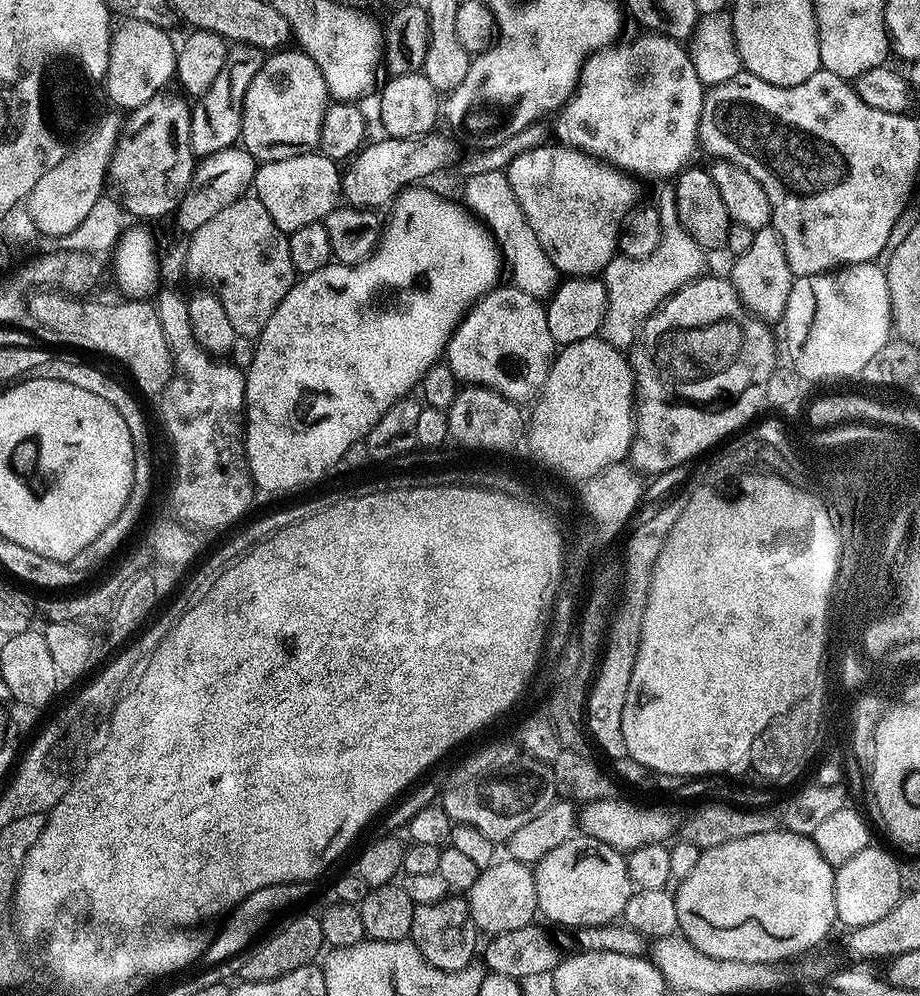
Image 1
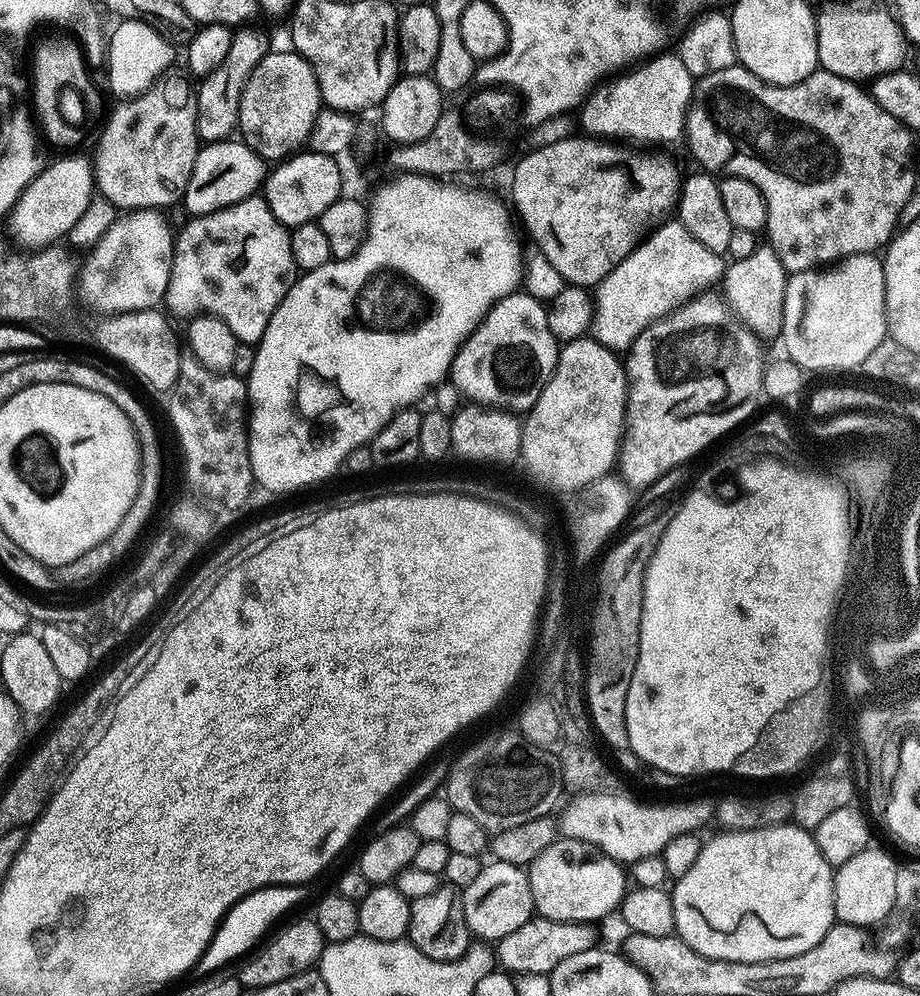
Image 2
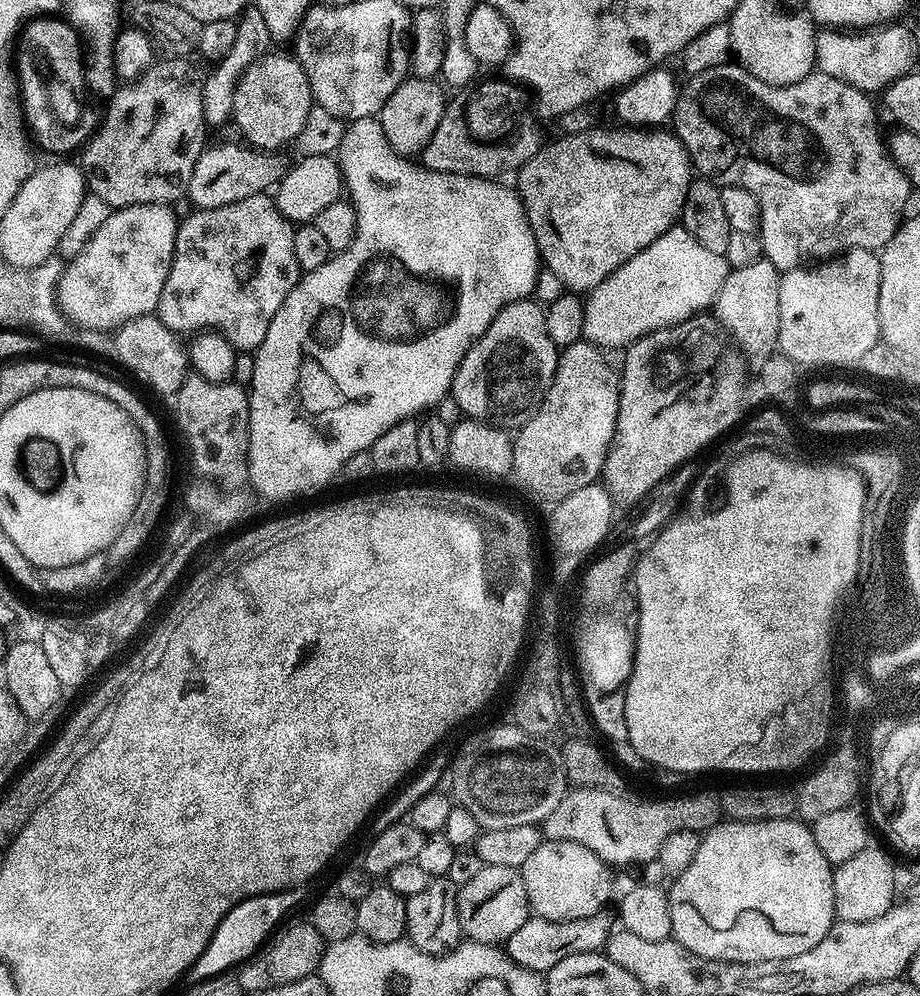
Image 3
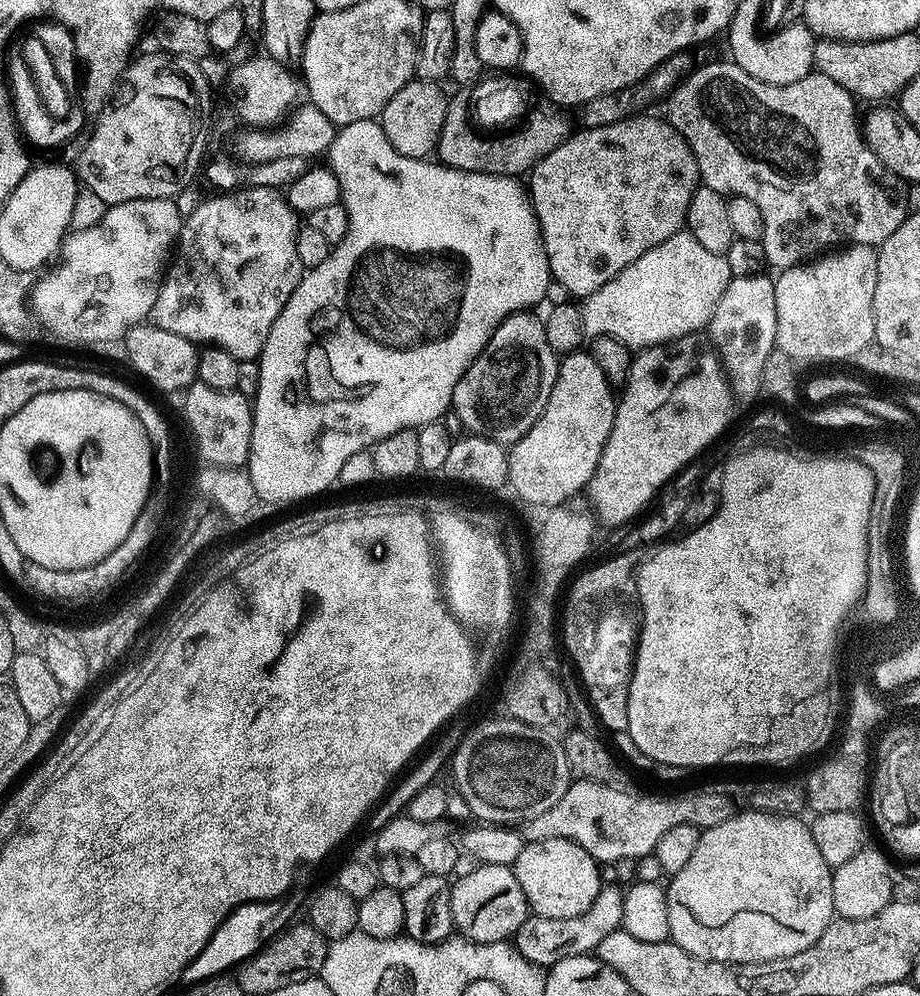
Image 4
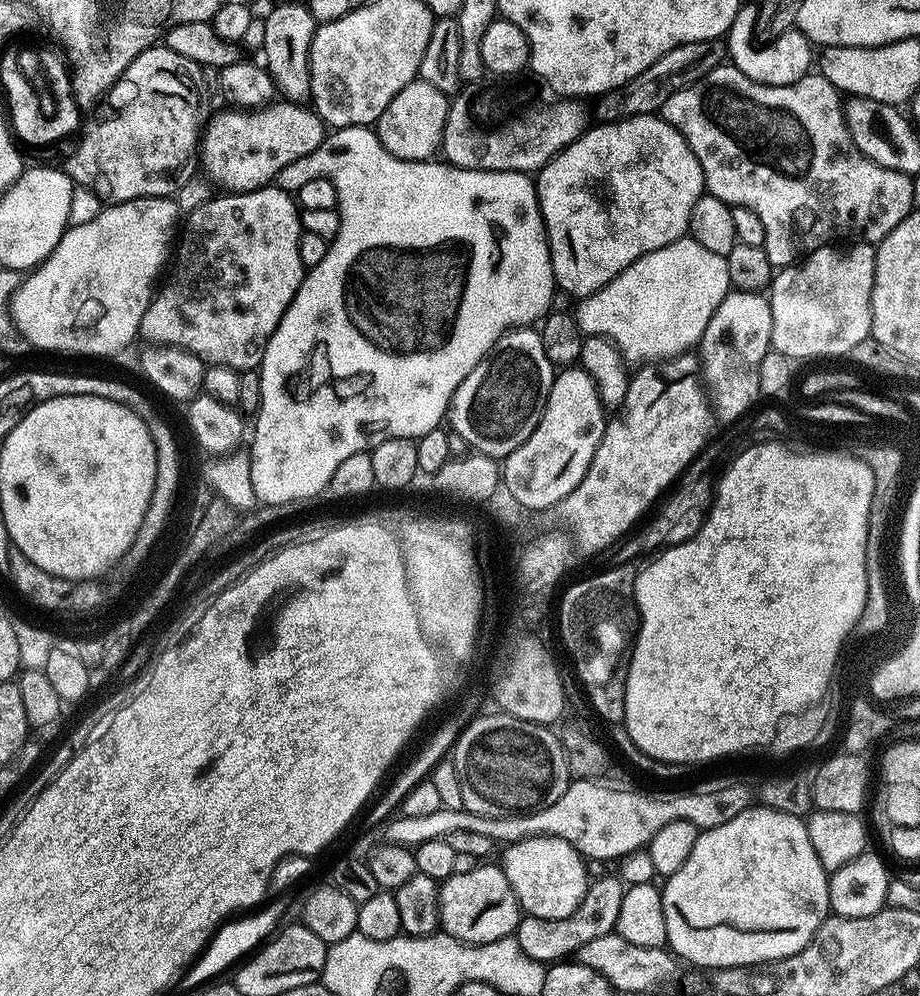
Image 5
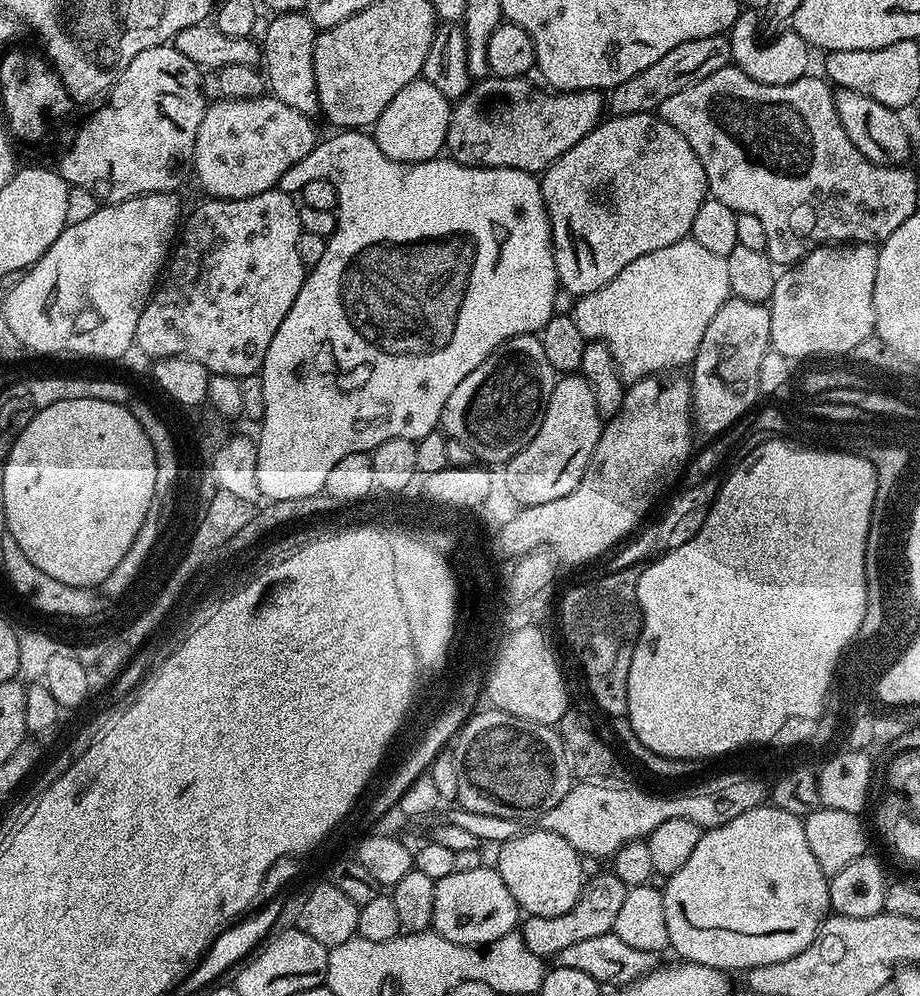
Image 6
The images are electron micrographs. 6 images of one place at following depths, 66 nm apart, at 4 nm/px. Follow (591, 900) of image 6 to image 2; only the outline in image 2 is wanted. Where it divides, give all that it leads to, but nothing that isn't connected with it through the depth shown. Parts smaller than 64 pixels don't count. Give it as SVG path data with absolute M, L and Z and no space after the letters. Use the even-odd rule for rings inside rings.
M533 918L526 922L526 926L518 926L506 938L495 941L495 963L509 974L542 975L550 974L558 962L570 958L573 954L582 954L582 950L597 947L596 932L591 923L575 924L561 920L545 920Z

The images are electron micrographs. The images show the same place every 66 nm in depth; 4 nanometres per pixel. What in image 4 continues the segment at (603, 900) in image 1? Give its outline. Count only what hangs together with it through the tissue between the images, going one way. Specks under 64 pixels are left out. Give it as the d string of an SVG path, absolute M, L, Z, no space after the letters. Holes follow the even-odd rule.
M546 838L527 843L510 867L518 878L518 886L522 886L522 894L526 894L529 909L542 918L574 918L574 914L590 910L602 887L601 865L586 854L582 846L566 838Z

